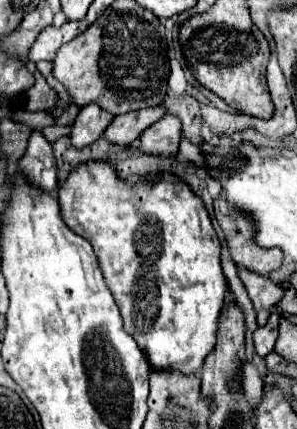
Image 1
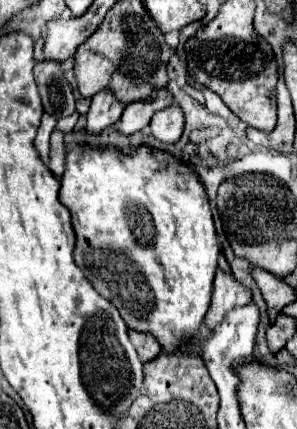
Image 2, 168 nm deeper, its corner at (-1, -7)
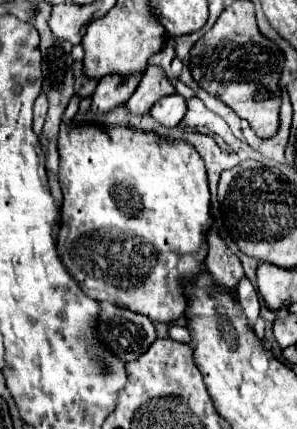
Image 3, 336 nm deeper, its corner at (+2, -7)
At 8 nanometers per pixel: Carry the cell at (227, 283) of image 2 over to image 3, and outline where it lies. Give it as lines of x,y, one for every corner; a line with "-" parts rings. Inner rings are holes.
209,230
209,252
205,258
205,270
225,292
235,292
237,284
245,276
241,260
233,252
229,252
215,230

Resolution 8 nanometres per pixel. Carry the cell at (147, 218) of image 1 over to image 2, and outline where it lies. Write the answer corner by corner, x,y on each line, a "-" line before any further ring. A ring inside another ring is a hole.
80,144
80,146
74,146
66,154
66,170
62,174
60,184
62,184
60,202
70,210
72,228
76,232
76,246
74,246
76,266
80,266
80,270
90,280
94,290
118,308
118,312
124,318
124,322
128,324
128,328
140,330
140,332
146,332
146,330
154,332
154,336
162,344
162,350
164,352
174,352
176,346
186,336
196,332
198,326
204,320
204,314
210,306
212,280
214,280
216,266
218,266
218,256
220,256
220,248
218,248
218,242
216,242
216,228
214,228
212,212
210,212
210,204
208,204
208,194
206,194
204,184
200,182
200,176
196,172
196,168
176,160
170,152
154,150
154,148
148,148
148,146
136,148
136,152
124,154
124,152
116,152
116,148
88,148
88,144

